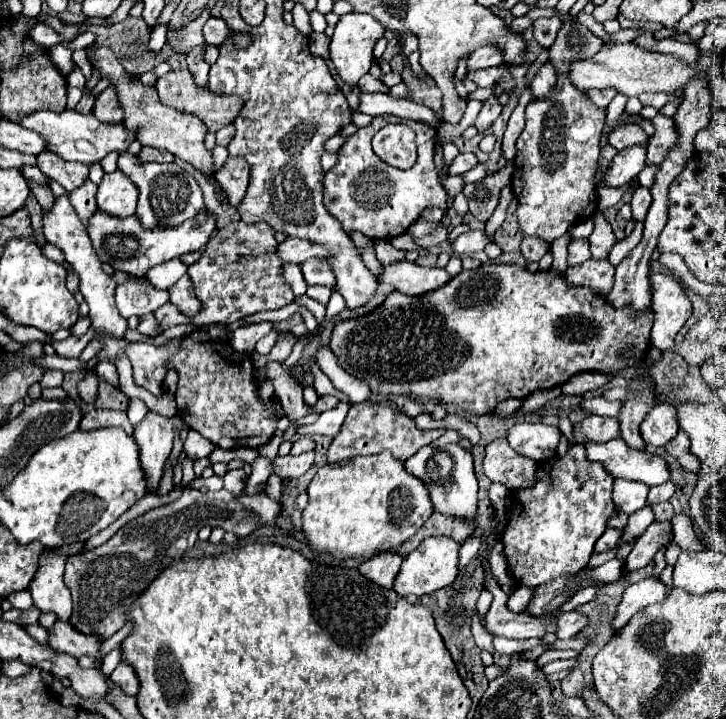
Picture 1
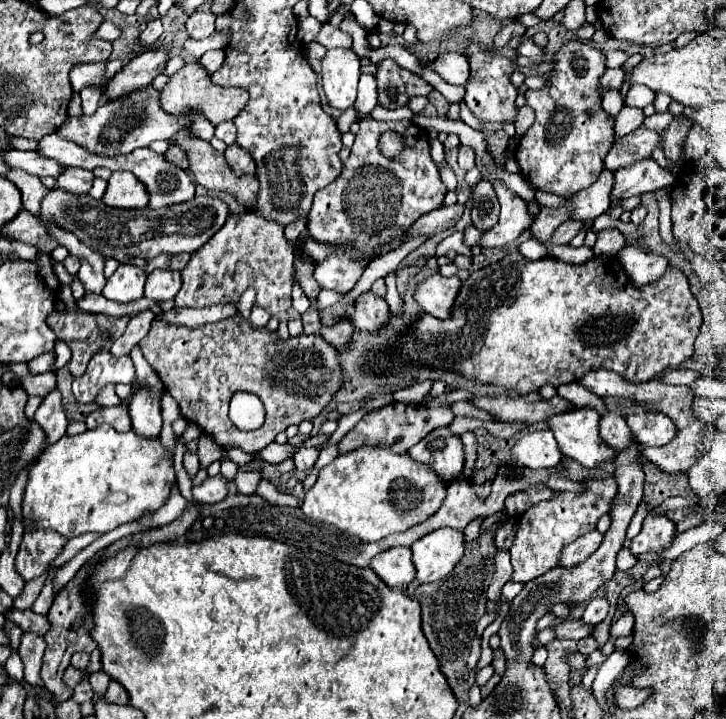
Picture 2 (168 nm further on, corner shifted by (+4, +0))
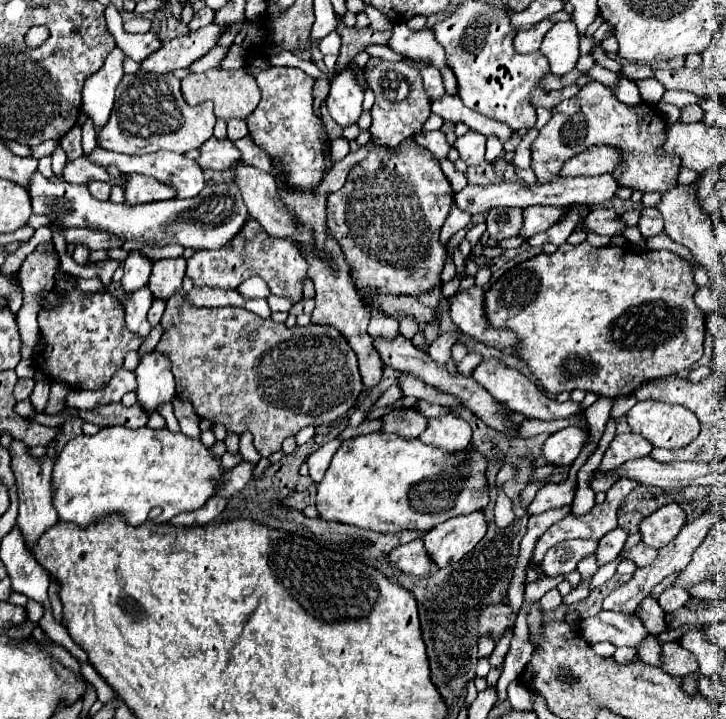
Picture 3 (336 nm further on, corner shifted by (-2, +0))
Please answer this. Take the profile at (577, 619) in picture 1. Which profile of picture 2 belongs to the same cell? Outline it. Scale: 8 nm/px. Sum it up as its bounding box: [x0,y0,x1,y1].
[582,597,608,625]

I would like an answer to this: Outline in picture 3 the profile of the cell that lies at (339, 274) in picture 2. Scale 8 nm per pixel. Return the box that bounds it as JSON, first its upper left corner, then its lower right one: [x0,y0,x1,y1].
[328,139,454,295]

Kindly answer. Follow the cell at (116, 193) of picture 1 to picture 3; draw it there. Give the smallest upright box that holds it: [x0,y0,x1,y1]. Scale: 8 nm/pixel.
[124,175,176,205]

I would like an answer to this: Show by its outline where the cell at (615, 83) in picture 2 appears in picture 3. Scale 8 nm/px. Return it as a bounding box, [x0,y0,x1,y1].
[624,63,654,79]

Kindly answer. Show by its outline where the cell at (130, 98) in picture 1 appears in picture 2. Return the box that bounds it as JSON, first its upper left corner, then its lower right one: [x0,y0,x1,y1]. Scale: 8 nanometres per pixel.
[170,127,258,209]

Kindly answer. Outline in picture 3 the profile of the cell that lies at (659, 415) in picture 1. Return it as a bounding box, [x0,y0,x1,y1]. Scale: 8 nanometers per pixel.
[626,399,700,449]

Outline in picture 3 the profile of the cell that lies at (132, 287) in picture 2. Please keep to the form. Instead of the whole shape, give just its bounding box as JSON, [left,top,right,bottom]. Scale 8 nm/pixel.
[122,251,152,293]

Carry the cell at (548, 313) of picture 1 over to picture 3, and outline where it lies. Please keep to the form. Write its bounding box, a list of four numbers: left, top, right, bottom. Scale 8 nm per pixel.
[486,241,706,399]

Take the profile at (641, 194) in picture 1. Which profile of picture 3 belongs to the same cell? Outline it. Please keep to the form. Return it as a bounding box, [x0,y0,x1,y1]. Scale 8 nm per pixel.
[638,207,664,239]

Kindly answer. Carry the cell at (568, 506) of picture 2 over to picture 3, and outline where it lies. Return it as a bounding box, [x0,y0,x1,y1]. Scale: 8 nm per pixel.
[534,477,636,561]

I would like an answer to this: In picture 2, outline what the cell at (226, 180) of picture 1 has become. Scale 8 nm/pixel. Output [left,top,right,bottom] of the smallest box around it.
[224,143,254,177]

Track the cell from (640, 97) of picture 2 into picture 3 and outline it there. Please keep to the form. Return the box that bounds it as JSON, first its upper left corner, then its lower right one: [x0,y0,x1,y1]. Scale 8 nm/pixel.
[610,77,642,105]

